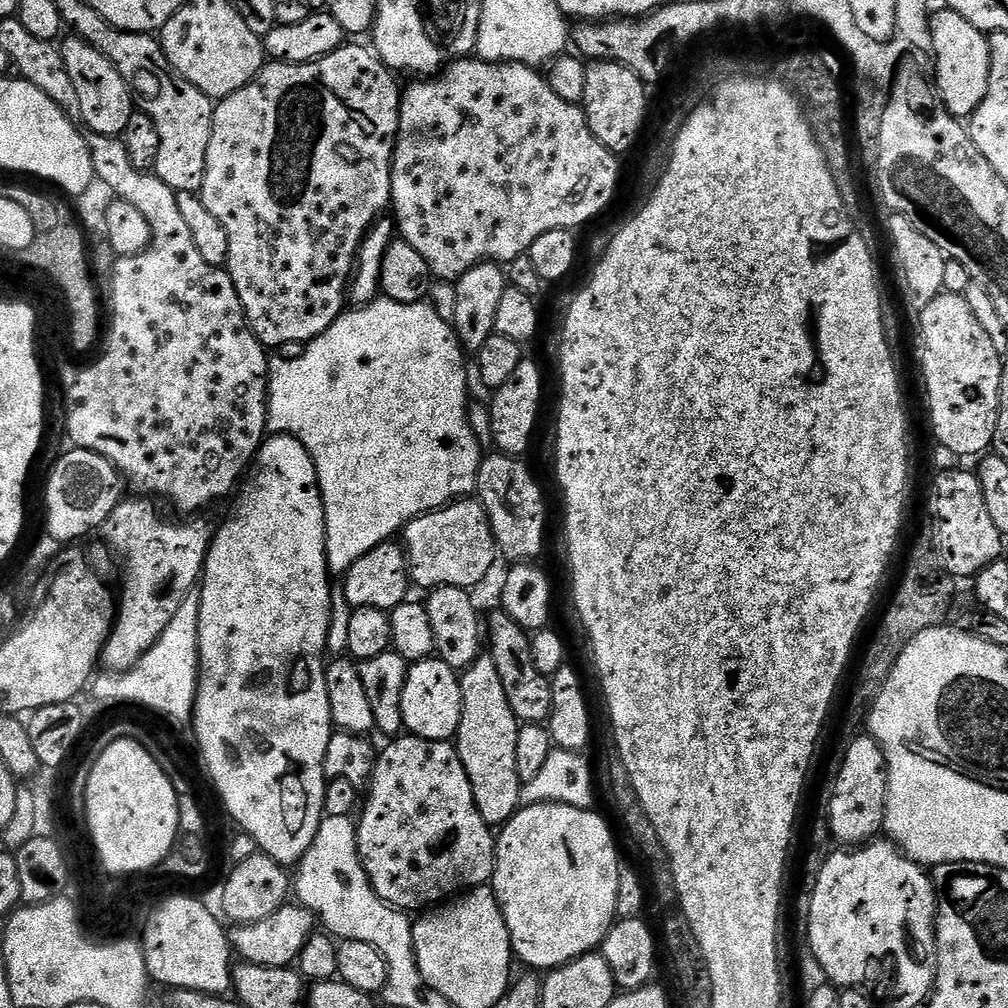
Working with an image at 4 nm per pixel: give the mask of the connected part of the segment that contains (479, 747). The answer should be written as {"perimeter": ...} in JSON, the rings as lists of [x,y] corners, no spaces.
{"perimeter":[[[481,654],[469,668],[459,673],[459,677],[462,718],[454,737],[456,753],[462,758],[466,778],[470,778],[478,814],[482,814],[490,826],[503,826],[522,807],[517,761],[518,734],[522,725],[514,710],[510,710],[506,686],[502,686],[502,677],[498,675],[492,656]]]}

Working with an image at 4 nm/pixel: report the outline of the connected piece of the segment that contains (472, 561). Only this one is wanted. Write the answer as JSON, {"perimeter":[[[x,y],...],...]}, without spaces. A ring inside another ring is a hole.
{"perimeter":[[[461,498],[436,512],[414,518],[404,528],[402,547],[408,555],[411,583],[423,590],[446,586],[475,590],[498,561],[496,539],[488,515],[476,498]]]}

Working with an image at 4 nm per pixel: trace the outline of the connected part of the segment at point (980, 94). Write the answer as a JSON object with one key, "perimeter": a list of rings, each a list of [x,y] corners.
{"perimeter":[[[940,10],[940,13],[933,15],[930,20],[932,26],[932,47],[931,55],[936,55],[934,60],[934,83],[941,96],[944,97],[944,105],[947,106],[951,116],[957,118],[970,118],[978,110],[982,98],[986,98],[986,90],[990,82],[990,46],[988,36],[980,32],[962,14]]]}

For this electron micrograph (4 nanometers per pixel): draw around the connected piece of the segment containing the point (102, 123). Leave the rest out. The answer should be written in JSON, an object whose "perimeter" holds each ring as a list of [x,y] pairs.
{"perimeter":[[[69,35],[67,39],[59,45],[59,50],[64,59],[66,74],[70,74],[70,82],[74,82],[76,112],[81,120],[79,123],[85,129],[88,127],[87,131],[93,136],[123,137],[134,111],[132,93],[128,91],[124,79],[110,58],[76,36]]]}

